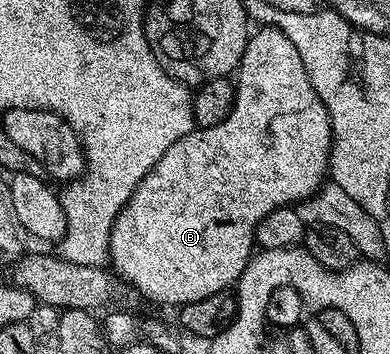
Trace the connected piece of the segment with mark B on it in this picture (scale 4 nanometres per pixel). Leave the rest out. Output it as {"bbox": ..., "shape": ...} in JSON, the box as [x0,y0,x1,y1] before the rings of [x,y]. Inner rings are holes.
{"bbox":[108,25,333,305],"shape":[[[261,25],[250,34],[247,49],[243,49],[241,64],[235,72],[235,83],[237,88],[233,97],[233,107],[227,113],[227,117],[219,121],[219,125],[194,129],[191,134],[175,139],[171,149],[167,149],[163,157],[159,157],[159,161],[147,173],[147,177],[143,177],[143,181],[137,183],[135,193],[131,193],[127,205],[119,213],[111,229],[108,262],[112,270],[132,290],[134,287],[143,298],[152,299],[155,303],[161,303],[164,299],[174,305],[203,301],[203,297],[211,297],[211,293],[230,290],[243,273],[245,265],[249,263],[250,256],[254,254],[256,227],[259,223],[273,210],[290,204],[296,205],[303,197],[315,194],[329,175],[328,161],[333,144],[329,110],[319,97],[319,93],[315,93],[315,85],[311,85],[311,77],[307,77],[307,69],[303,65],[303,57],[299,57],[299,49],[295,49],[295,45],[277,27]]]}

